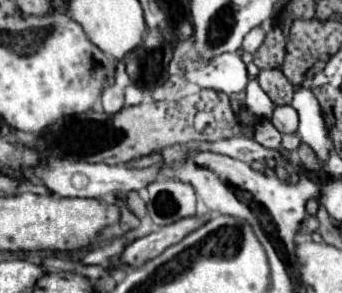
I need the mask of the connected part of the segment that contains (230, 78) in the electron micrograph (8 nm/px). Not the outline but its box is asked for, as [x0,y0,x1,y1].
[181,53,249,95]

